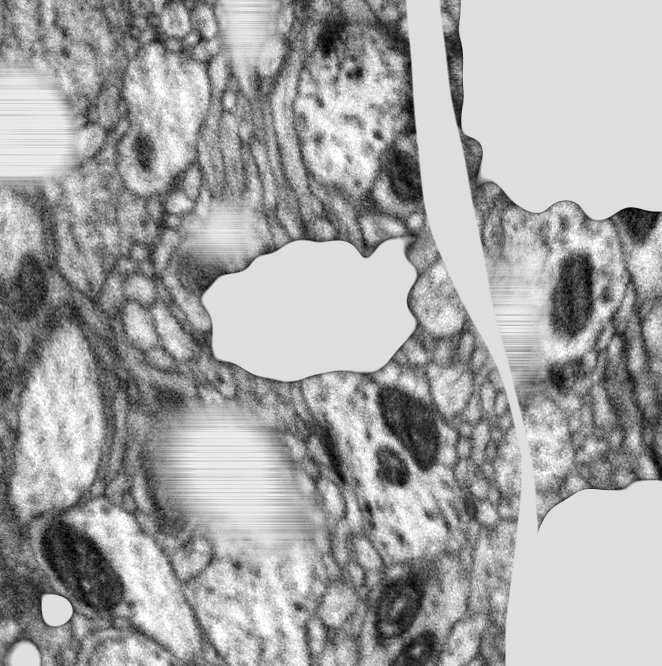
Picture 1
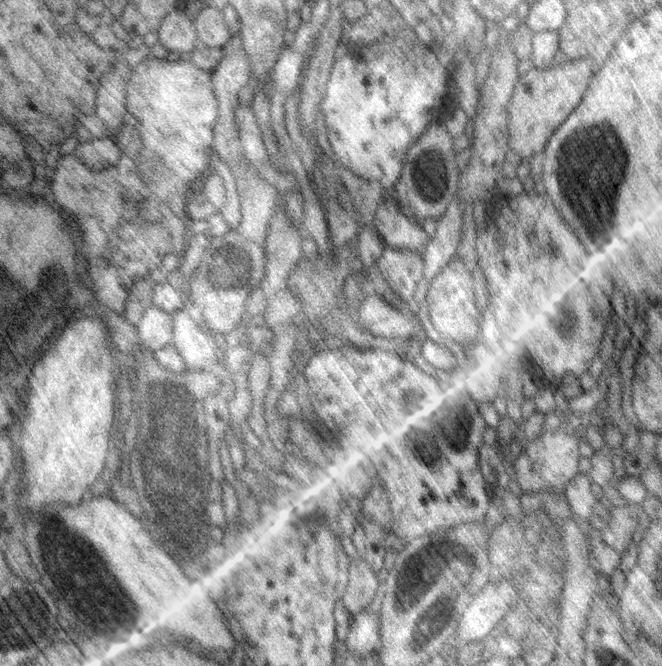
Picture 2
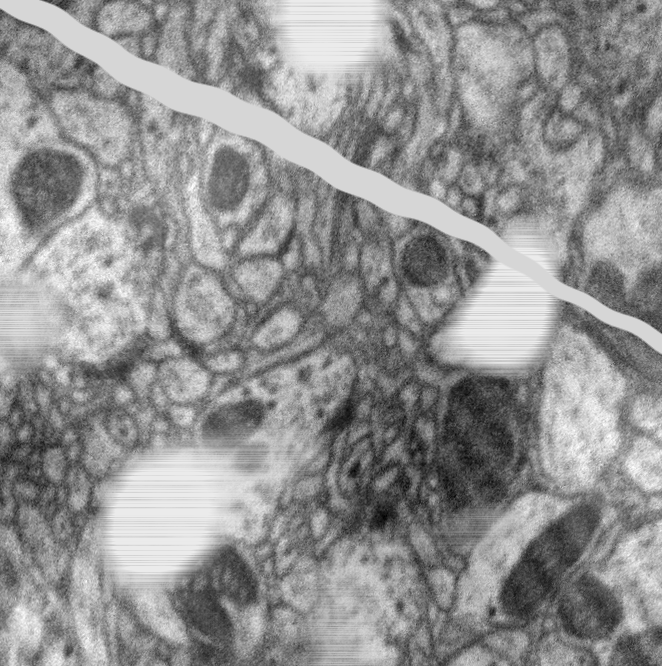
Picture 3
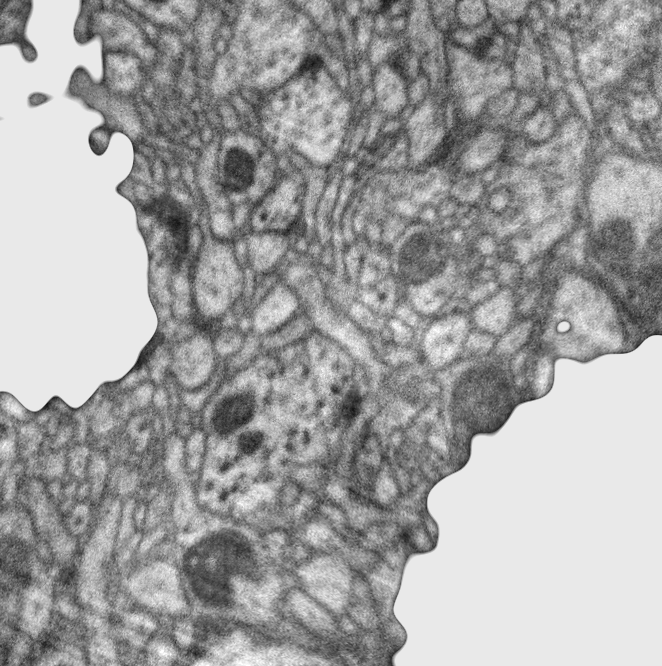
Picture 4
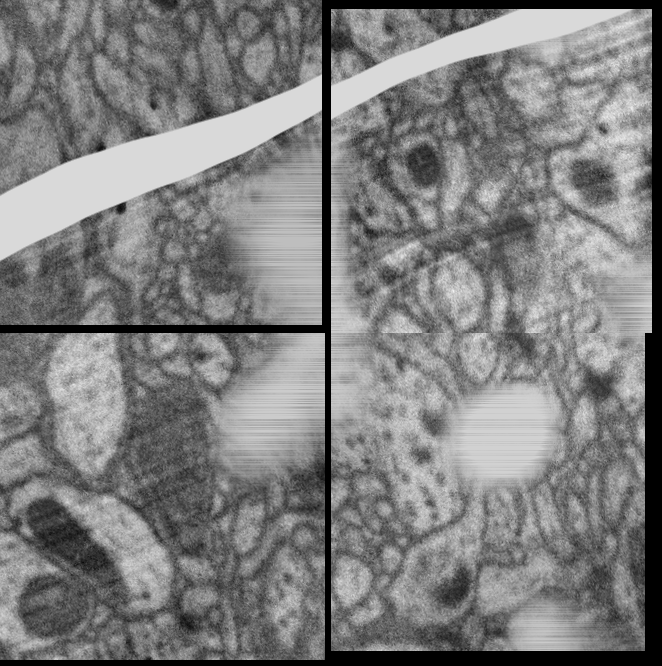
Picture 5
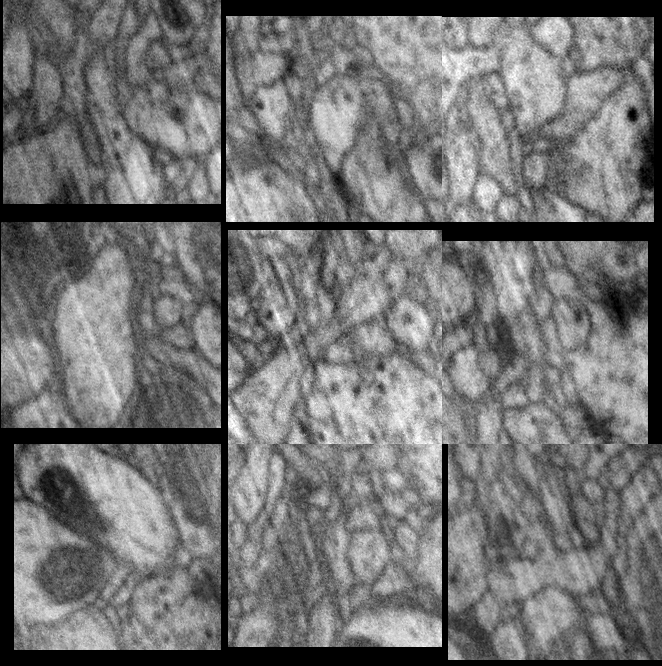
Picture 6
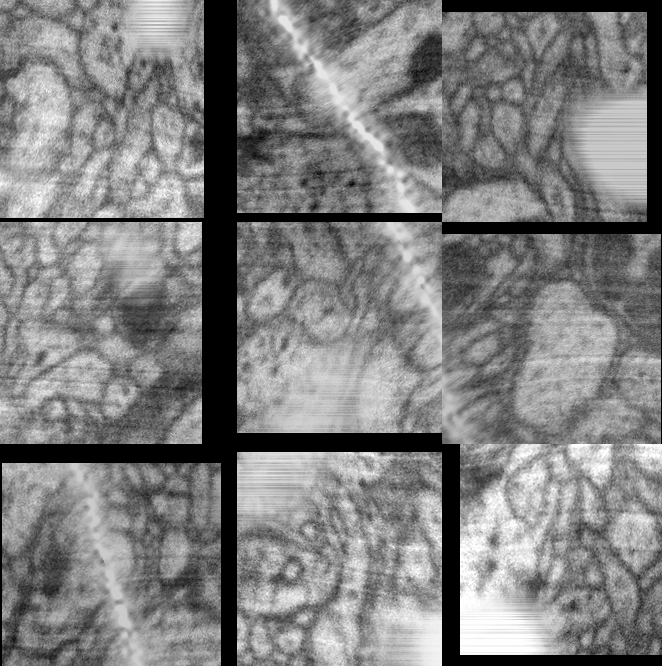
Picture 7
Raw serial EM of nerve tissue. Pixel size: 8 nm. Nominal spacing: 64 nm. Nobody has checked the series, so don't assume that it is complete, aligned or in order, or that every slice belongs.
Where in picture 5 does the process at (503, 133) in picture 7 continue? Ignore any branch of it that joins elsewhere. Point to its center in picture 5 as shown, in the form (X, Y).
(352, 579)

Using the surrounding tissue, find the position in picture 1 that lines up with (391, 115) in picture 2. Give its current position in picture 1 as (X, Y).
(360, 111)

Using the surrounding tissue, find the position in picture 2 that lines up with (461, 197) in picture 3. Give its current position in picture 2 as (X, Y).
(206, 220)

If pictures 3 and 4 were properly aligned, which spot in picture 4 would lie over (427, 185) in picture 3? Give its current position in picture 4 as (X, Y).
(414, 207)

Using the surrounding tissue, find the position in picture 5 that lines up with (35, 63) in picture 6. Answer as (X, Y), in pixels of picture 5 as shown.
(11, 28)

